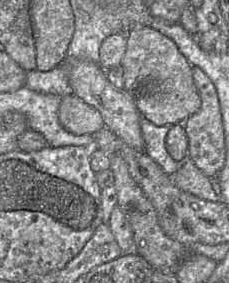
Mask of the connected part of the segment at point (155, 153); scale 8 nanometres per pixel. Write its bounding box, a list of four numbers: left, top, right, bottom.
[140,116,184,173]

